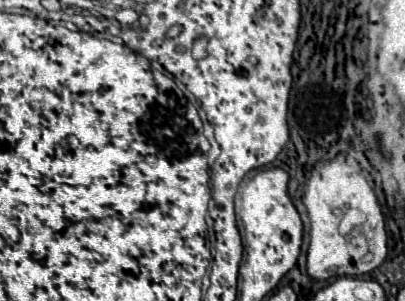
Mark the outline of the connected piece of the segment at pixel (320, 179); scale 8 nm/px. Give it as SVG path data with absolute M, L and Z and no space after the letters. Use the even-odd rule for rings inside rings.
M326 164L318 172L314 172L304 188L304 206L310 218L310 246L306 256L308 274L316 280L332 278L332 276L360 276L378 268L386 258L386 224L378 200L364 180L348 164ZM348 208L358 208L366 214L366 222L354 230L350 236L342 236L338 232L340 218Z

